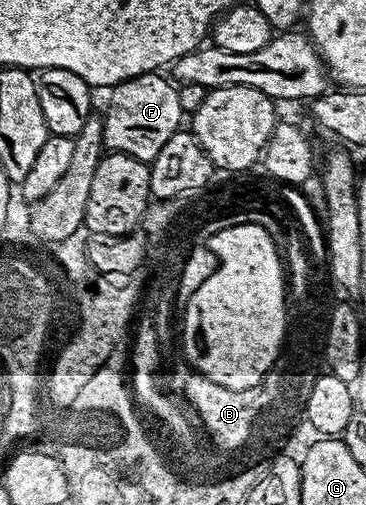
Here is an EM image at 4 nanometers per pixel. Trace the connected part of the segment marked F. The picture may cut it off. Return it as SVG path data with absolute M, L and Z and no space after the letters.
M158 71L142 73L139 77L133 77L113 86L111 93L114 94L110 97L110 106L104 109L102 123L102 130L104 131L102 143L107 150L115 153L127 153L136 159L149 163L156 159L156 155L160 155L160 147L164 147L164 143L168 143L168 139L172 139L172 135L179 132L181 125L178 124L184 118L184 112L178 98L178 89L175 86L170 86L161 77L162 75Z

